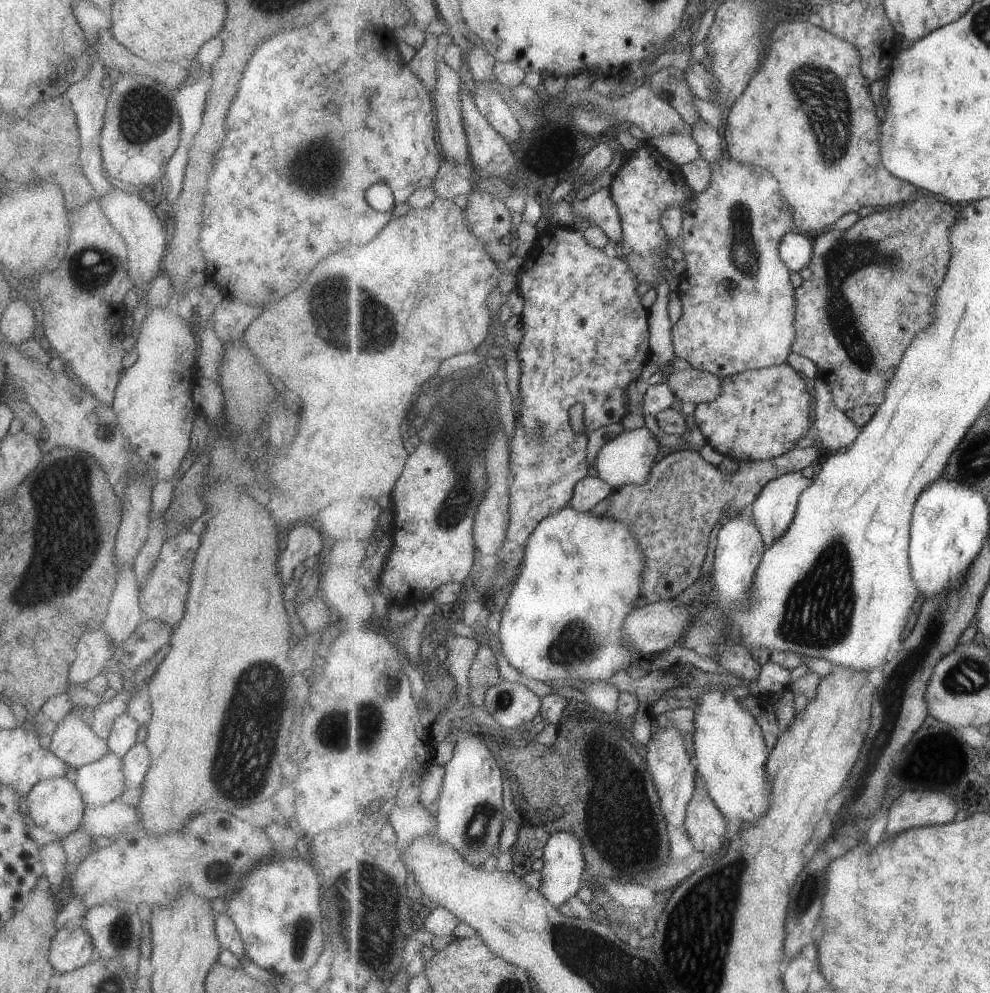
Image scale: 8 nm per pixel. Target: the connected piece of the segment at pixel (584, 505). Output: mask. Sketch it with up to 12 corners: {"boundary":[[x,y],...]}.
{"boundary":[[601,476],[578,484],[571,506],[590,512],[613,493]]}

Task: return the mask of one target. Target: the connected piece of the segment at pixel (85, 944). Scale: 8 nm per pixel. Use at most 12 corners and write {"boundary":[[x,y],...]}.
{"boundary":[[84,926],[57,930],[48,960],[60,974],[96,960]]}

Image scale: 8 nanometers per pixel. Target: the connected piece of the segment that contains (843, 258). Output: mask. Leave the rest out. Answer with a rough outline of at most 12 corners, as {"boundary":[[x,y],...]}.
{"boundary":[[936,196],[814,238],[794,352],[881,407],[934,324],[960,212]]}

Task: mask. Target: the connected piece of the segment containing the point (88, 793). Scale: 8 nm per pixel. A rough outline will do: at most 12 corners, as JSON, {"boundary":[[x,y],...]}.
{"boundary":[[109,750],[76,769],[86,806],[102,806],[128,788],[123,758]]}

